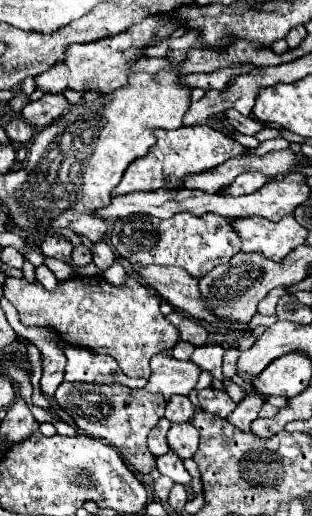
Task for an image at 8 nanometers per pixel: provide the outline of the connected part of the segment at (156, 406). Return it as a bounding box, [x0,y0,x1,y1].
[54,382,164,474]

